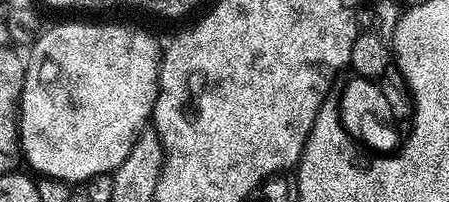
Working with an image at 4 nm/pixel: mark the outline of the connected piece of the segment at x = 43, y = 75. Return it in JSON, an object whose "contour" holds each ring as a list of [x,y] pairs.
{"contour":[[[91,29],[91,31],[77,31],[75,35],[47,35],[42,32],[27,53],[25,82],[19,102],[19,153],[23,161],[30,165],[28,168],[34,174],[41,173],[37,175],[51,181],[84,183],[100,173],[112,173],[119,167],[119,163],[123,163],[123,159],[127,159],[141,130],[150,124],[153,108],[157,102],[158,70],[153,42],[149,41],[149,38],[141,37],[139,33],[130,33],[120,29]]]}

